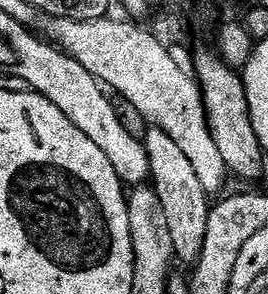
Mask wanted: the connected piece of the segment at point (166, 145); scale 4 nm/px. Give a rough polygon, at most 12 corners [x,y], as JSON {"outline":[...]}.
{"outline":[[168,133],[145,137],[149,182],[179,264],[204,249],[212,206]]}

